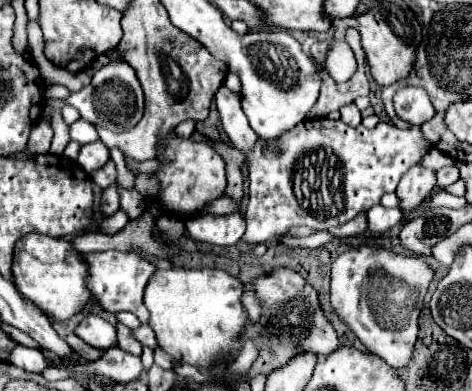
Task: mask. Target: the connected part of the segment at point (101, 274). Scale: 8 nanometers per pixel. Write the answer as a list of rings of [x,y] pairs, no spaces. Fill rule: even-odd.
[[[95,252],[95,254],[83,254],[85,264],[89,266],[87,276],[87,290],[91,294],[91,300],[97,302],[105,312],[117,314],[117,312],[133,312],[141,324],[147,324],[149,312],[143,304],[143,290],[151,274],[155,272],[155,266],[143,260],[139,254],[133,252]]]

